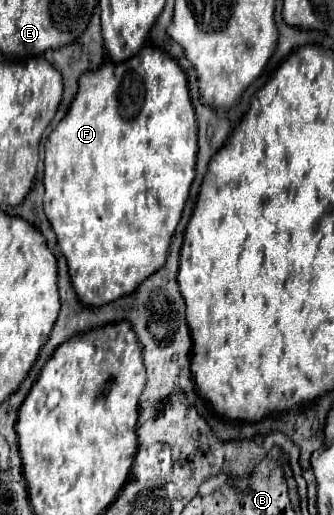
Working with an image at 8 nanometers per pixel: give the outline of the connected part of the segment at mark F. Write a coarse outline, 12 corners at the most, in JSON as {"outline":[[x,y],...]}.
{"outline":[[80,77],[44,211],[84,305],[164,267],[196,177],[188,79]]}

